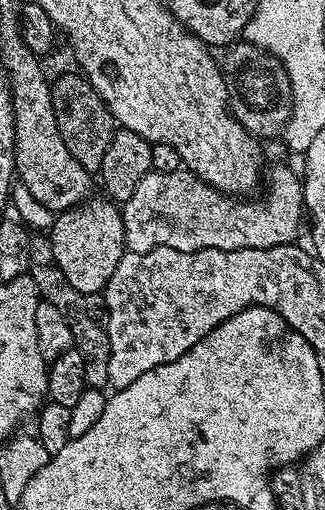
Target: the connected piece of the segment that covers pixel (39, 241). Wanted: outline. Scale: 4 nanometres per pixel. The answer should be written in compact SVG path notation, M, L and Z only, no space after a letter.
M36 232L31 235L29 267L30 277L32 276L32 279L30 279L31 285L38 288L41 299L54 304L54 308L58 308L58 312L62 312L62 316L66 316L66 324L70 324L72 345L85 358L86 386L88 388L107 387L108 373L110 372L110 336L108 335L108 309L104 306L103 297L100 294L87 294L86 292L78 292L74 288L70 288L70 280L66 280L66 276L62 276L62 268L56 266L51 237L45 236L43 233Z

